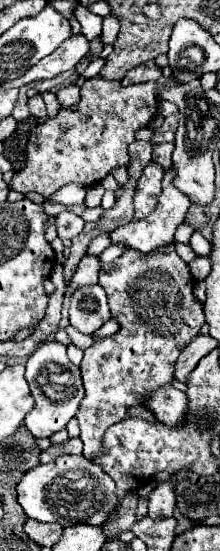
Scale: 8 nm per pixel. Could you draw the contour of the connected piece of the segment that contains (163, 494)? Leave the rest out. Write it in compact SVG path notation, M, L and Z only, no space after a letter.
M189 468L175 472L175 474L171 474L171 478L167 478L165 482L161 482L153 488L153 492L149 494L149 516L151 518L173 516L173 510L177 508L177 496L175 496L177 480L181 480L181 476L185 476L189 472L191 472Z

